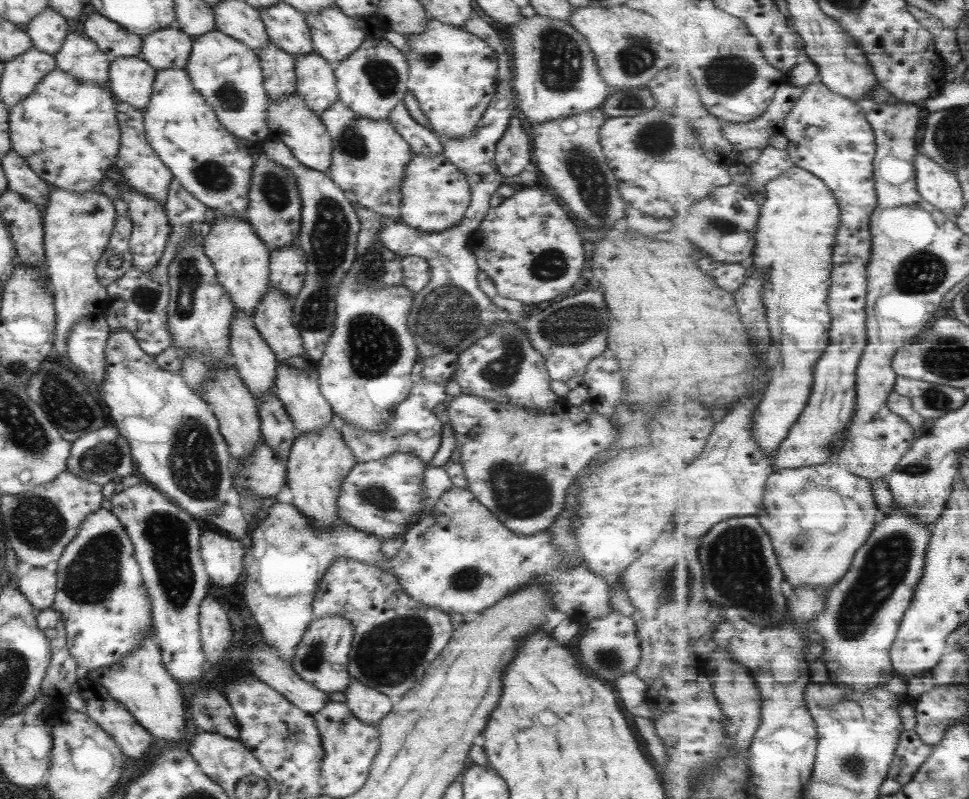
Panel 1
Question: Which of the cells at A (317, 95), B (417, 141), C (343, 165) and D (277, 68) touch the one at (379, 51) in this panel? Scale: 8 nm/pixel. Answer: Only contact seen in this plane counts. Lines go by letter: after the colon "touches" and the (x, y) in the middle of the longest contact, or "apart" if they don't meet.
A: touches (334, 83)
B: touches (391, 108)
C: touches (356, 113)
D: apart

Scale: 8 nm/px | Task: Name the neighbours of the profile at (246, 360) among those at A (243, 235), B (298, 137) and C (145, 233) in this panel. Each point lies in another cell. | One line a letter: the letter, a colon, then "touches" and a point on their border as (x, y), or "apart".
A: touches (242, 311)
B: apart
C: apart

